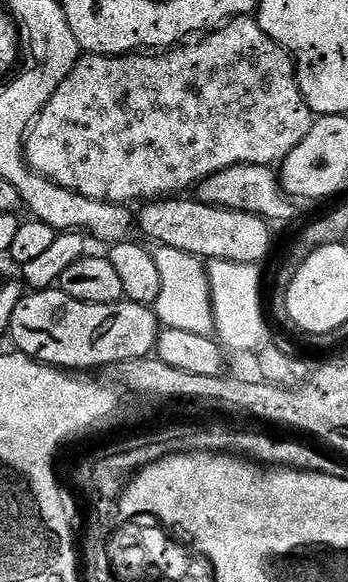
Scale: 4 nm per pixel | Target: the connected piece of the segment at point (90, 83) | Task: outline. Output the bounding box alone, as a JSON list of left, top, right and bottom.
[25,16,315,205]

